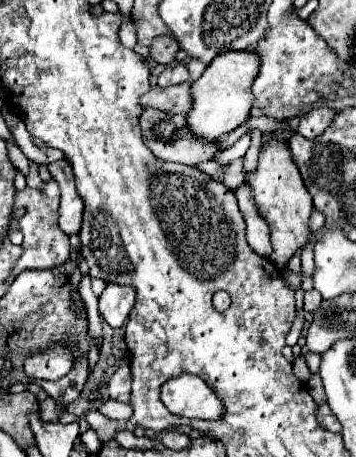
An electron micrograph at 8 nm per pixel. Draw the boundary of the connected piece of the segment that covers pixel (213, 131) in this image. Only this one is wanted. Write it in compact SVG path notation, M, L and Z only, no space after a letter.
M251 49L245 51L227 51L215 57L215 61L209 63L205 73L193 83L193 109L187 113L187 125L189 129L203 139L213 141L215 137L221 137L225 133L231 133L239 125L243 125L249 119L251 105L255 101L251 93L251 85L259 73L261 61L259 55Z

